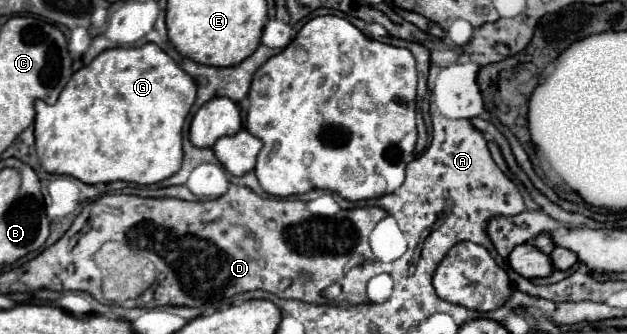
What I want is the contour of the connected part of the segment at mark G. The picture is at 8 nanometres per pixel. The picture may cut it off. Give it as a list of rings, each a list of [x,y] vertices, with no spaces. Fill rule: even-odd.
[[[158,45],[116,47],[102,51],[88,67],[72,75],[54,105],[36,101],[36,153],[44,171],[54,175],[70,175],[82,183],[128,181],[154,185],[174,175],[182,165],[182,125],[196,99],[196,83],[184,73],[172,57]]]

